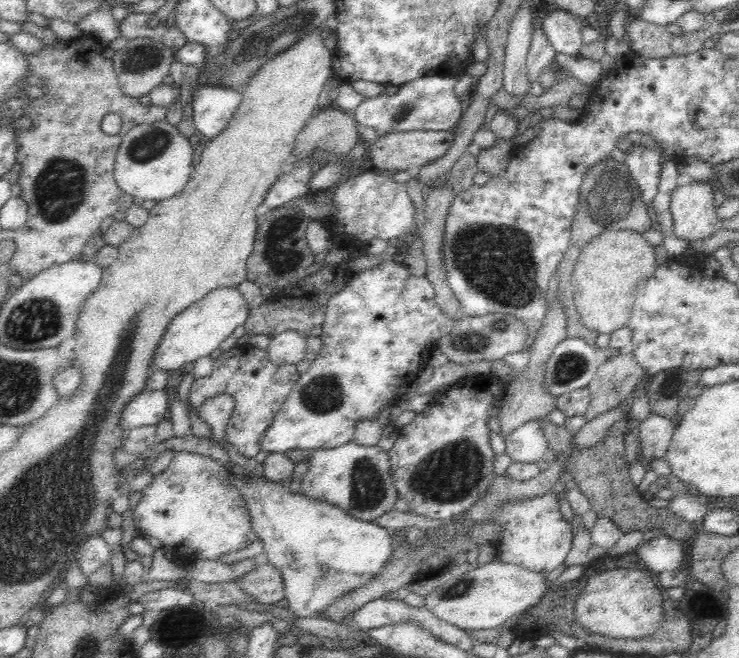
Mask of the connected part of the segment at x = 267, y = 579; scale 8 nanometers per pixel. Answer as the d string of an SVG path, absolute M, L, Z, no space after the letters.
M263 560L262 564L235 582L238 589L252 597L253 602L256 603L272 605L285 598L282 573L275 566Z

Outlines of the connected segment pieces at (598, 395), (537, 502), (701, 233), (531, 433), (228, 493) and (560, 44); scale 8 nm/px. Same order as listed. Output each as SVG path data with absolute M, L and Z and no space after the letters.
M625 350L605 361L589 382L590 404L583 414L584 420L591 422L599 414L623 403L647 375L630 351Z
M547 492L541 497L504 503L498 507L493 517L504 532L496 549L496 559L544 574L558 568L572 546L570 524L560 513L560 498L560 495Z
M681 180L672 192L669 211L672 216L672 228L676 239L686 240L688 244L712 236L720 228L717 208L712 204L715 192L713 186L702 181Z
M537 419L522 424L504 440L503 451L514 463L538 463L547 449L547 438Z
M187 451L174 452L170 464L142 490L142 498L133 513L137 532L170 546L171 560L187 567L197 560L220 560L224 554L246 548L257 536L251 525L250 511L239 490L229 479L228 469L208 456Z
M557 9L542 20L542 31L554 50L568 56L580 56L580 49L584 45L582 26L576 16L564 9Z

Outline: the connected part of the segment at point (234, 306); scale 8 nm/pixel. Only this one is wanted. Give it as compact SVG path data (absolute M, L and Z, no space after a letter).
M236 287L211 290L204 298L193 302L168 322L152 354L151 370L160 369L160 371L170 372L175 376L184 368L189 368L193 362L212 354L219 348L220 344L232 334L234 328L244 324L248 314L248 306Z

